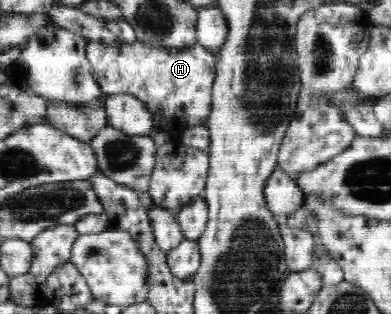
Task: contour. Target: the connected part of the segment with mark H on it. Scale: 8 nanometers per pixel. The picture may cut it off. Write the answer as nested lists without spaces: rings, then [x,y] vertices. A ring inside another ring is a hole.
[[[145,41],[117,45],[88,42],[86,52],[101,92],[106,95],[130,93],[145,101],[156,129],[162,128],[161,118],[176,120],[183,129],[204,125],[209,117],[218,54],[197,41],[182,49],[161,48]]]

